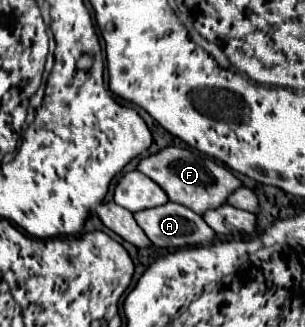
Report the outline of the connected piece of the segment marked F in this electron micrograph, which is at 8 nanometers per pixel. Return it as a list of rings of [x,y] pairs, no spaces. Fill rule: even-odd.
[[[167,146],[157,154],[141,158],[137,170],[149,176],[153,182],[157,182],[165,190],[171,202],[183,204],[197,214],[203,214],[205,210],[211,208],[219,208],[227,200],[227,196],[241,186],[241,182],[225,166],[217,164],[213,158],[201,154],[199,150],[189,150],[179,146]]]

